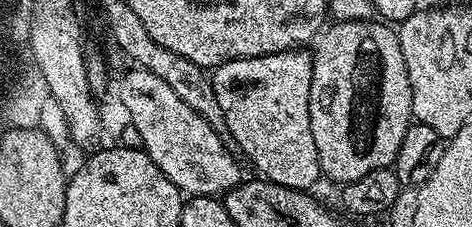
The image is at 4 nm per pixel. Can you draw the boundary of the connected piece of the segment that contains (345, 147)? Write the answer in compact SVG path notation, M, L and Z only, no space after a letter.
M379 19L369 21L336 21L324 28L317 44L311 53L313 63L313 79L309 91L309 127L313 127L313 143L317 143L317 159L319 171L324 178L336 181L339 187L353 183L357 179L369 175L369 171L392 168L397 159L397 151L401 151L401 139L405 139L405 131L413 123L411 112L413 111L413 87L409 87L409 71L405 67L405 55L401 55L401 43L399 34L390 24Z

